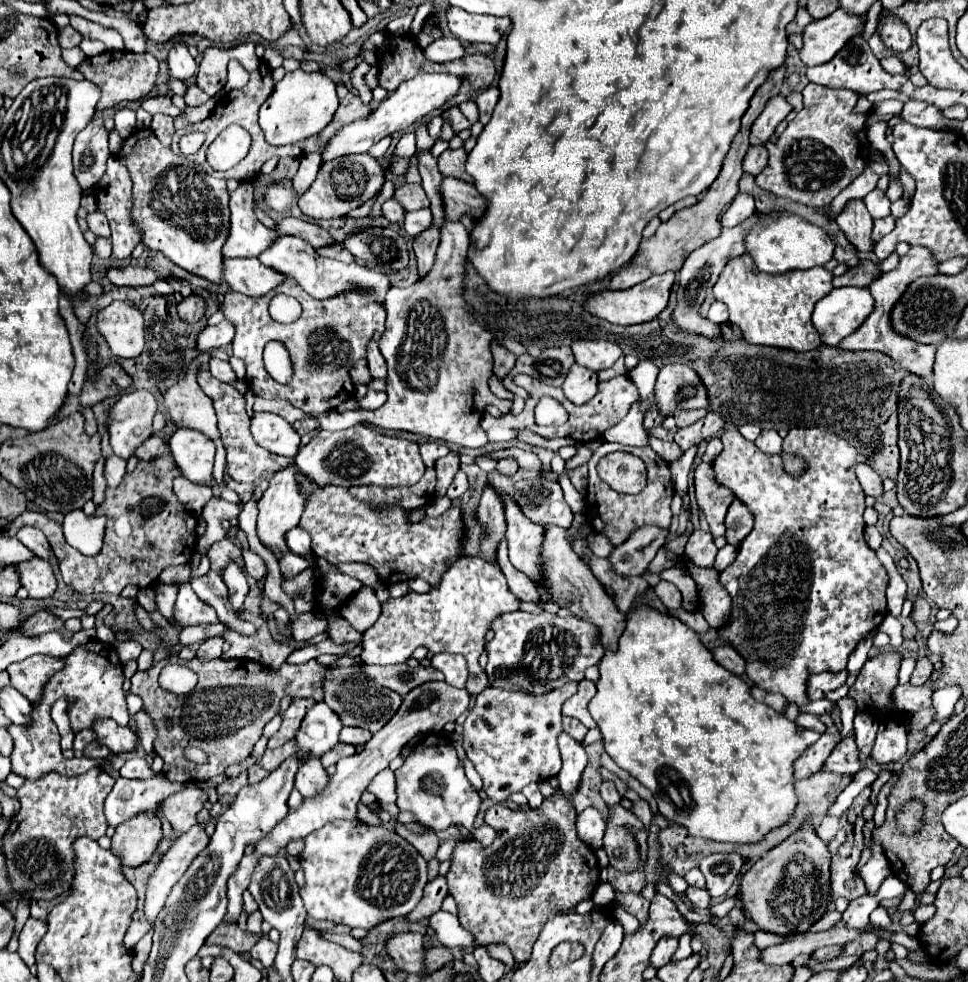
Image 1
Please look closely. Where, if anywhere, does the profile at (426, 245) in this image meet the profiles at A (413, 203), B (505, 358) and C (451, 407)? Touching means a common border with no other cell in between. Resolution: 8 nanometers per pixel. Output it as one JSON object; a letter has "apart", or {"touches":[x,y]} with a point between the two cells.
{"A":"apart","B":"apart","C":{"touches":[435,256]}}

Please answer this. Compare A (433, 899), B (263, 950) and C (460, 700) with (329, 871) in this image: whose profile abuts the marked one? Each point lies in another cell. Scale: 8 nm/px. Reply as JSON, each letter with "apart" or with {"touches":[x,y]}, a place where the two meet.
{"A":{"touches":[418,901]},"B":"apart","C":{"touches":[328,822]}}

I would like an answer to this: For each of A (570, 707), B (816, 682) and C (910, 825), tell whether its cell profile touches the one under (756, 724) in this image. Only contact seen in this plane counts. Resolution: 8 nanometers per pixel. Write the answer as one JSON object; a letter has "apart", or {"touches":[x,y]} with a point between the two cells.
{"A":{"touches":[587,706]},"B":"apart","C":"apart"}

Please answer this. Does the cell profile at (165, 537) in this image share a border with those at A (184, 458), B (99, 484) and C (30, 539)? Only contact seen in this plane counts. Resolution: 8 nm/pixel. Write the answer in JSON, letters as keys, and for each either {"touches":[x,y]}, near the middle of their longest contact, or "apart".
{"A":{"touches":[177,464]},"B":{"touches":[104,498]},"C":{"touches":[41,531]}}

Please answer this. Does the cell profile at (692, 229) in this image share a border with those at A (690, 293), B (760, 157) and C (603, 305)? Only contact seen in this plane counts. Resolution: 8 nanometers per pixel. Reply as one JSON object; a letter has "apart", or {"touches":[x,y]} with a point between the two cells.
{"A":{"touches":[697,248]},"B":{"touches":[743,160]},"C":{"touches":[643,280]}}

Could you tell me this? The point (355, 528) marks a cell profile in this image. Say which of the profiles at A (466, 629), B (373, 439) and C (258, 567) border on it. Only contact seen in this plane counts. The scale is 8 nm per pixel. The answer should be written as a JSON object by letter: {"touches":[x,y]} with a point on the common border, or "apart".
{"A":{"touches":[446,570]},"B":{"touches":[329,485]},"C":"apart"}

